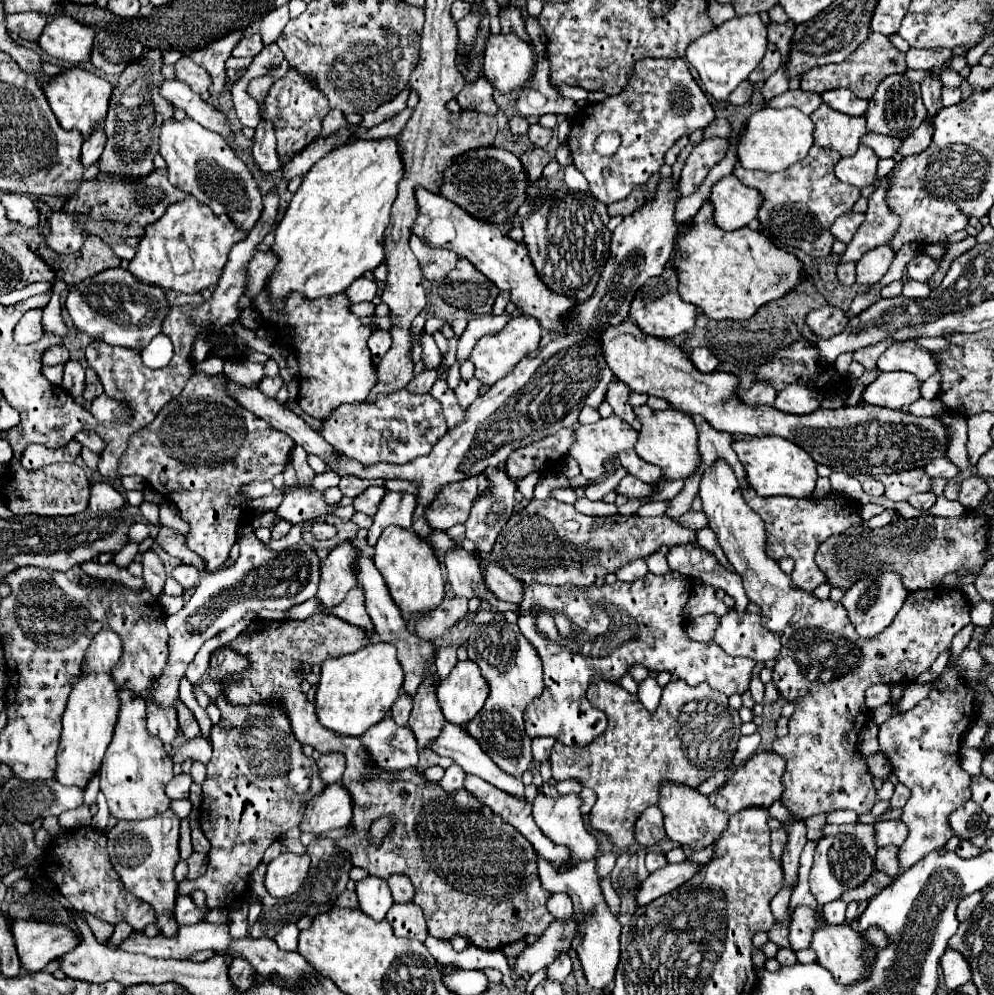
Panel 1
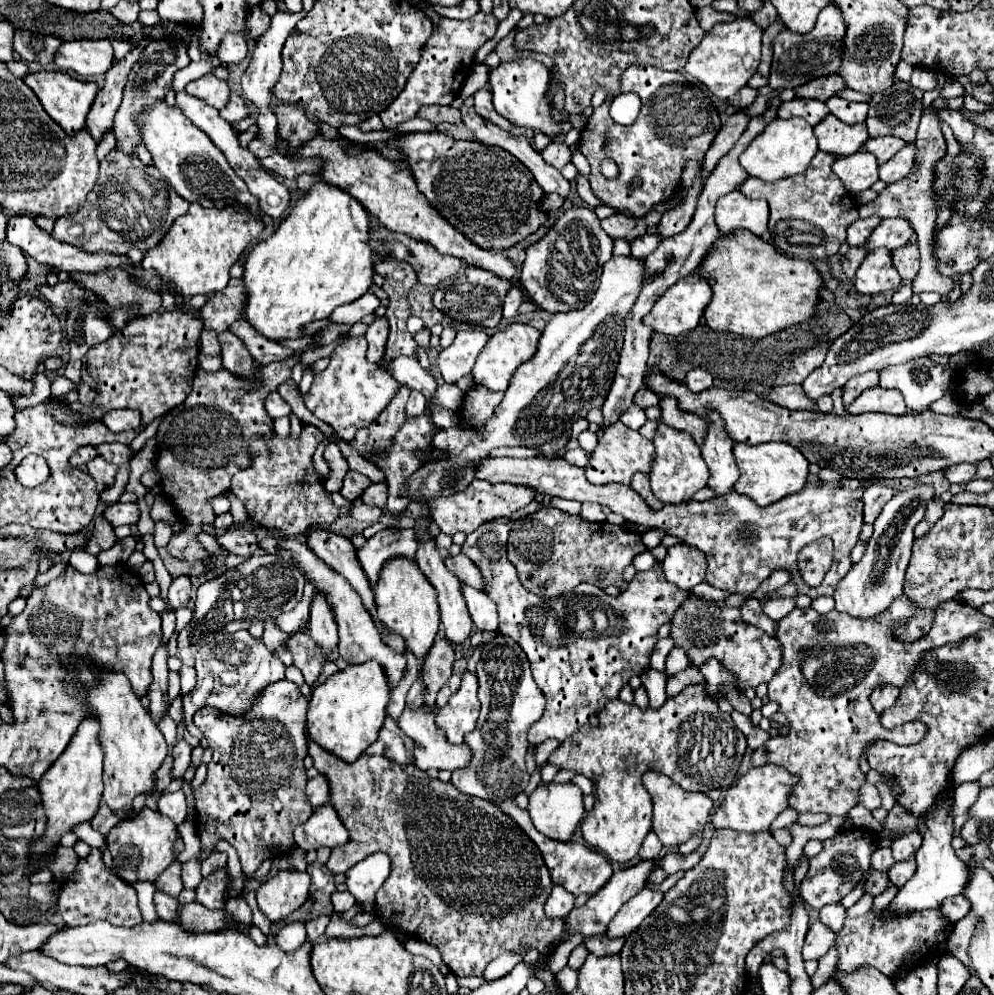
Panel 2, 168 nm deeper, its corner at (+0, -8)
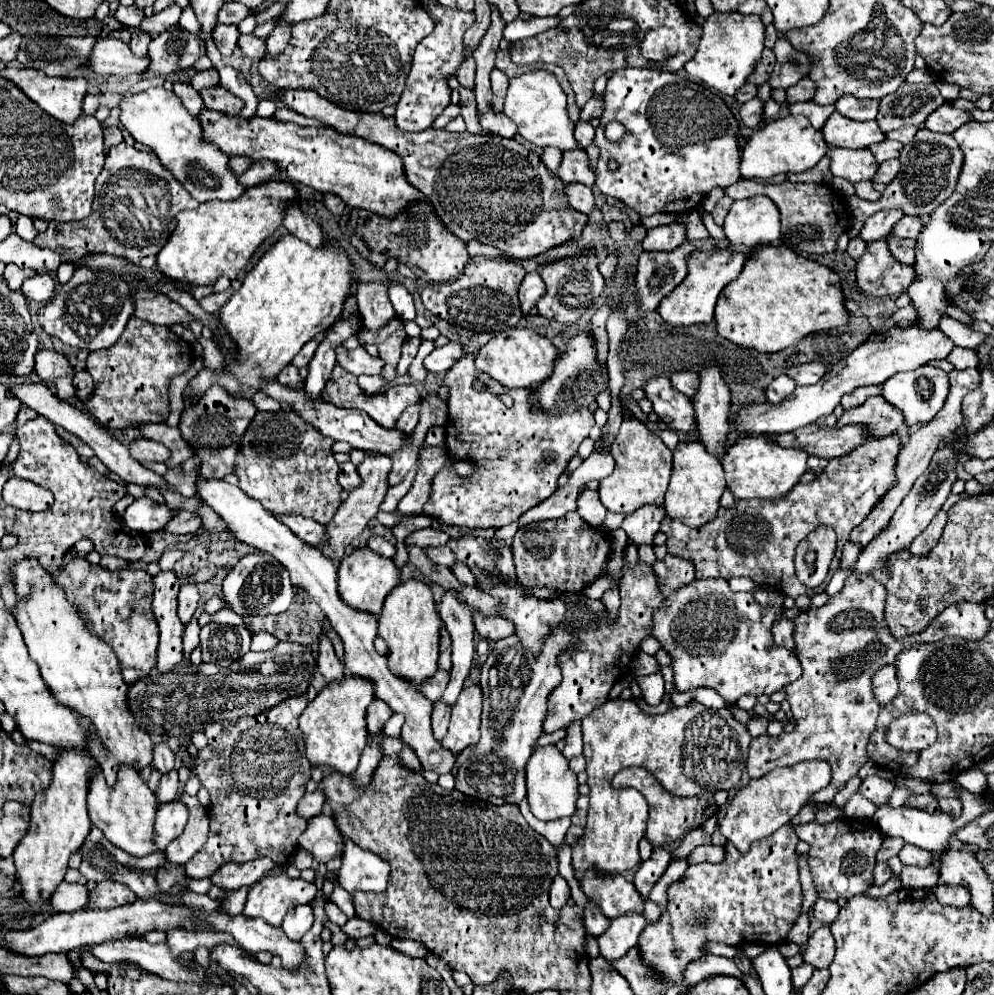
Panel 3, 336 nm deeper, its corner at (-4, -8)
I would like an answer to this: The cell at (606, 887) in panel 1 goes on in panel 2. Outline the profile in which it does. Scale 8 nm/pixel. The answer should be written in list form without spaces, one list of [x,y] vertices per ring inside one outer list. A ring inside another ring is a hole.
[[[602,933],[602,935],[594,935],[594,937],[586,939],[584,943],[586,943],[588,951],[592,951],[594,955],[612,955],[612,953],[620,953],[620,949],[624,945],[624,937],[610,941],[606,937],[606,933]]]

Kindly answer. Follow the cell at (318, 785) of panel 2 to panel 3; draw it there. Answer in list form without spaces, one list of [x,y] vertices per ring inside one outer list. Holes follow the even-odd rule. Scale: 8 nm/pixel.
[[[316,789],[314,793],[306,793],[300,801],[298,801],[298,807],[296,807],[296,813],[298,817],[304,817],[304,819],[312,819],[314,815],[320,815],[322,813],[322,807],[324,807],[324,793],[320,789]]]

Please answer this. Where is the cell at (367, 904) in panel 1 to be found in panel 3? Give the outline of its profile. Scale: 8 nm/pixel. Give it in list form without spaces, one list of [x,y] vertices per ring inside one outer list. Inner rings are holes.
[[[344,839],[342,865],[338,869],[338,881],[348,891],[374,891],[382,893],[390,879],[390,865],[374,853],[358,847],[354,841]]]

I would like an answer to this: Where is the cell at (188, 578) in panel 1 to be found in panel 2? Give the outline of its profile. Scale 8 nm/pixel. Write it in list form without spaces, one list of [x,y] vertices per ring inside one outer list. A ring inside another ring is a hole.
[[[176,577],[170,585],[168,591],[168,603],[178,609],[178,607],[186,607],[186,603],[190,601],[190,577]]]

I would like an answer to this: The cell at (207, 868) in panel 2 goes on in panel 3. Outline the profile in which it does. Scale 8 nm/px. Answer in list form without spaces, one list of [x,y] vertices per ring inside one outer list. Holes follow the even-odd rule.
[[[268,857],[254,859],[248,863],[226,863],[214,873],[212,883],[226,891],[234,891],[240,887],[252,887],[256,881],[266,877],[274,867],[276,863]]]

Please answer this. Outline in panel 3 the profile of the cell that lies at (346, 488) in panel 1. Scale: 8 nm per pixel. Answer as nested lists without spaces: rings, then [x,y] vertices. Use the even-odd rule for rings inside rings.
[[[346,461],[346,463],[342,463],[342,465],[340,465],[338,481],[340,481],[340,485],[344,487],[344,491],[352,491],[354,487],[358,487],[358,485],[360,485],[358,471],[356,471],[356,467],[354,467],[350,461]]]

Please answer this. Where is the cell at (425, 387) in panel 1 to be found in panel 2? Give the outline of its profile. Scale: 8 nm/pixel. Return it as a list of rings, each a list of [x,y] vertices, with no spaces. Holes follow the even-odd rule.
[[[412,391],[410,393],[410,399],[408,399],[408,405],[406,405],[406,415],[408,417],[416,417],[416,415],[424,413],[424,409],[426,409],[424,395],[418,393],[418,391]]]

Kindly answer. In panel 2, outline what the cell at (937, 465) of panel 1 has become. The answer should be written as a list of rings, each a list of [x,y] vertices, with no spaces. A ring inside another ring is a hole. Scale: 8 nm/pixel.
[[[968,463],[952,465],[950,469],[944,469],[944,475],[946,475],[948,483],[964,485],[964,483],[968,483],[968,481],[972,481],[976,477],[976,465],[968,465]]]

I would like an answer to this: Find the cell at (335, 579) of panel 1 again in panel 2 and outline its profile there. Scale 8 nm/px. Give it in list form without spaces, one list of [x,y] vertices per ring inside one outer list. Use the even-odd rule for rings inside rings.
[[[322,593],[314,595],[308,633],[324,649],[324,653],[330,653],[338,645],[338,623],[334,621],[334,609],[330,609],[330,601],[326,601]]]

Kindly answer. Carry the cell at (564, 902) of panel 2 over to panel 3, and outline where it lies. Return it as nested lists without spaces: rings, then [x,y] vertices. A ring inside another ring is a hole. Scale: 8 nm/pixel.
[[[556,875],[554,881],[552,881],[552,885],[550,885],[550,905],[554,909],[560,909],[560,907],[566,905],[568,899],[570,899],[570,887],[564,881],[564,877]]]

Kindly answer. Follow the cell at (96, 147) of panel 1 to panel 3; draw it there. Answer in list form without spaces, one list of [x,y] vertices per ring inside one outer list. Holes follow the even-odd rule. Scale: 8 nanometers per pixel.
[[[134,33],[132,35],[132,41],[130,41],[130,49],[138,55],[138,57],[144,57],[148,53],[148,43],[150,43],[152,35],[150,33]]]

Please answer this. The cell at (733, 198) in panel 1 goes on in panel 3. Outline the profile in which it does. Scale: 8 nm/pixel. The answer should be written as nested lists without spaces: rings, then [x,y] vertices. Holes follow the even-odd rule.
[[[764,195],[734,201],[724,221],[724,233],[730,243],[748,249],[772,245],[780,239],[780,211]]]

